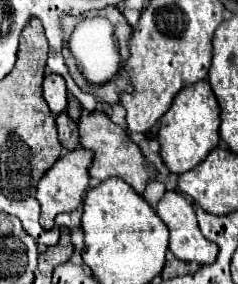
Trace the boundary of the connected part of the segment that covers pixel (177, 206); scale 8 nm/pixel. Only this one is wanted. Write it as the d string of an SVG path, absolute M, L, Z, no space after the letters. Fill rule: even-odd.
M167 191L157 205L157 215L169 227L169 249L177 259L195 261L199 265L207 265L217 259L217 245L203 237L195 209L183 193Z

